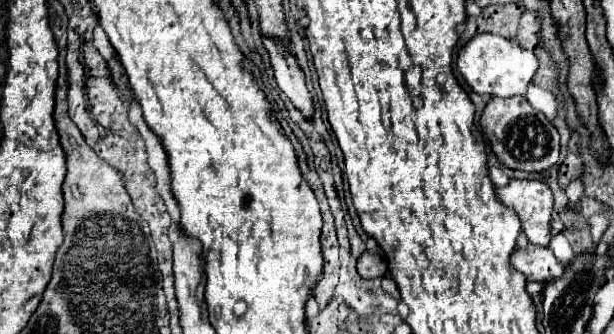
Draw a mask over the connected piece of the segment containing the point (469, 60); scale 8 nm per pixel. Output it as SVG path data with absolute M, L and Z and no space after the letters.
M477 34L473 40L469 40L457 60L457 68L463 74L465 82L477 92L485 96L497 96L497 98L511 98L511 96L525 96L527 88L537 72L537 56L519 44L495 36L495 34Z

